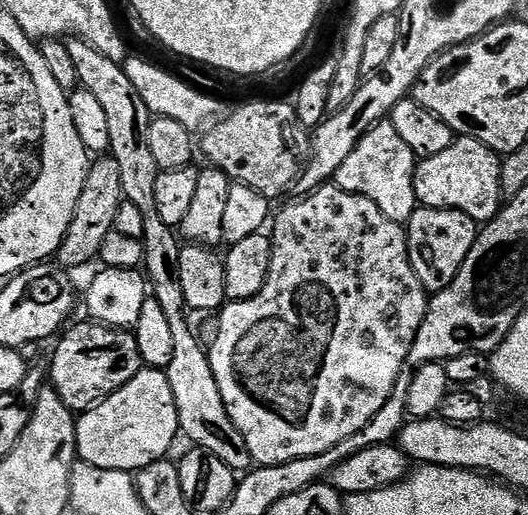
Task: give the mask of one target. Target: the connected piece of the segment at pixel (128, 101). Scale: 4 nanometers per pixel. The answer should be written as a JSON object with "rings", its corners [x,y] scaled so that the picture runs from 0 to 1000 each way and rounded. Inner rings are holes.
{"rings":[[[127,74],[125,85],[138,126],[146,130],[150,167],[176,179],[178,190],[191,200],[191,212],[199,217],[206,241],[206,299],[222,311],[222,328],[229,332],[235,386],[259,402],[275,427],[275,450],[267,464],[267,517],[275,526],[284,569],[305,590],[305,598],[313,598],[313,614],[320,614],[320,637],[328,637],[328,699],[320,699],[314,722],[320,753],[328,753],[328,777],[335,784],[345,849],[354,849],[375,872],[403,878],[403,885],[426,893],[438,913],[473,915],[479,899],[472,870],[464,870],[464,847],[456,847],[441,816],[434,816],[426,777],[419,777],[419,753],[411,753],[411,738],[403,730],[394,682],[373,649],[369,658],[369,649],[354,627],[358,604],[350,567],[343,567],[347,478],[328,441],[313,435],[313,427],[305,427],[297,412],[295,367],[303,326],[290,293],[282,289],[282,241],[290,227],[286,214],[275,194],[259,186],[252,155],[244,155],[227,122],[206,117],[206,109],[184,101],[176,85],[152,74]]]}

